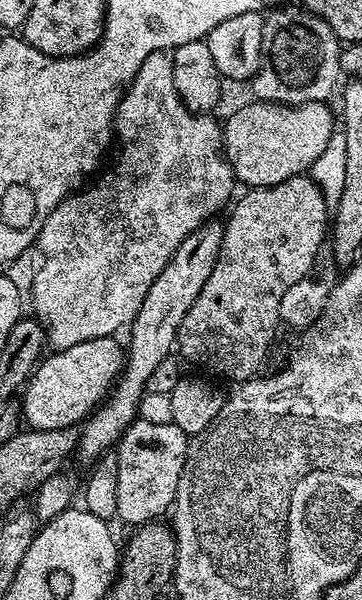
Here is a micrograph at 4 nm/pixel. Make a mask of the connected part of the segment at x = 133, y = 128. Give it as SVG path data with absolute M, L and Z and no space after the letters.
M156 51L150 57L146 57L146 61L142 61L142 69L138 69L134 81L128 84L116 110L114 139L118 147L120 143L120 152L116 155L116 164L104 176L102 176L103 174L99 176L99 179L101 178L100 183L94 184L93 187L85 186L83 189L66 196L52 210L50 217L46 217L46 221L42 225L38 248L40 247L41 253L44 254L44 260L41 261L40 259L36 268L30 302L32 302L33 309L36 310L33 311L35 318L39 319L41 325L44 326L46 343L52 351L70 349L70 345L78 345L82 341L90 341L98 337L115 336L116 330L123 323L124 326L131 324L132 318L138 313L138 309L142 309L142 301L146 301L146 293L150 293L150 285L154 285L154 277L158 277L158 273L162 273L162 269L166 269L166 265L170 261L170 257L174 257L178 245L182 245L184 238L194 229L215 220L219 216L216 214L220 210L223 212L233 198L234 176L232 166L228 164L228 158L224 156L224 132L221 124L215 123L211 119L213 117L211 114L192 112L180 99L180 95L175 89L172 58L171 54Z

